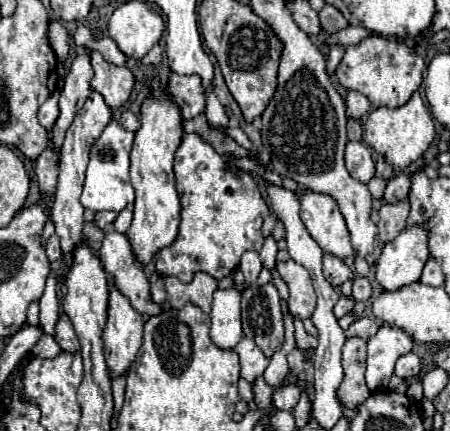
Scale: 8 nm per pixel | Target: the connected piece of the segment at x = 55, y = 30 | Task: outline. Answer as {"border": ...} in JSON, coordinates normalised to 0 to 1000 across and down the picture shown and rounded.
{"border":[[[129,46],[111,51],[111,60],[107,60],[107,88],[111,88],[116,116],[120,116],[124,130],[142,144],[147,130],[151,130],[156,107],[151,107],[151,74],[147,74],[147,65],[138,60],[138,51],[129,51]]]}

